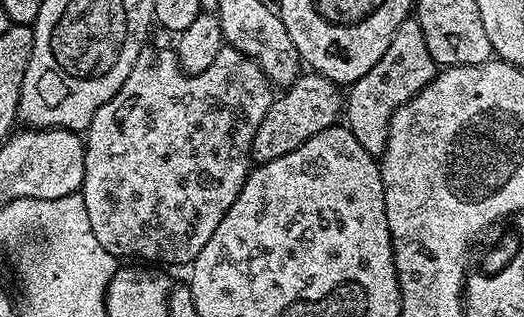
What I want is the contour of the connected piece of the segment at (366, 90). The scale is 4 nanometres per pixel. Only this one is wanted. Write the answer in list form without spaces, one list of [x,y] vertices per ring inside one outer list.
[[[416,19],[400,23],[392,35],[392,43],[388,43],[388,51],[380,55],[376,67],[372,67],[368,75],[360,75],[360,79],[356,79],[345,94],[344,125],[352,135],[356,135],[356,143],[360,143],[364,151],[381,155],[388,143],[392,115],[425,85],[430,84],[439,69],[440,66],[428,51],[428,43],[424,43],[424,31],[420,31],[420,23]]]

